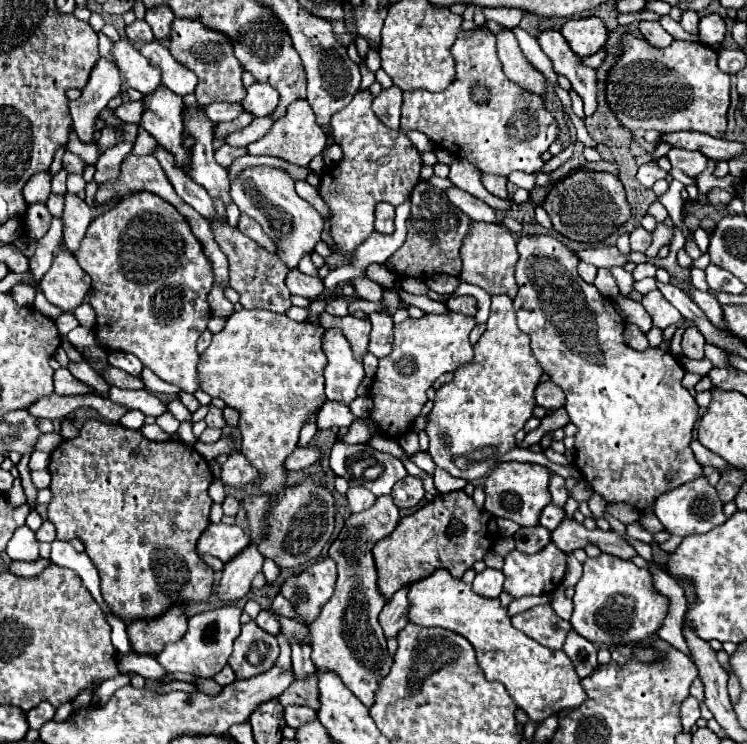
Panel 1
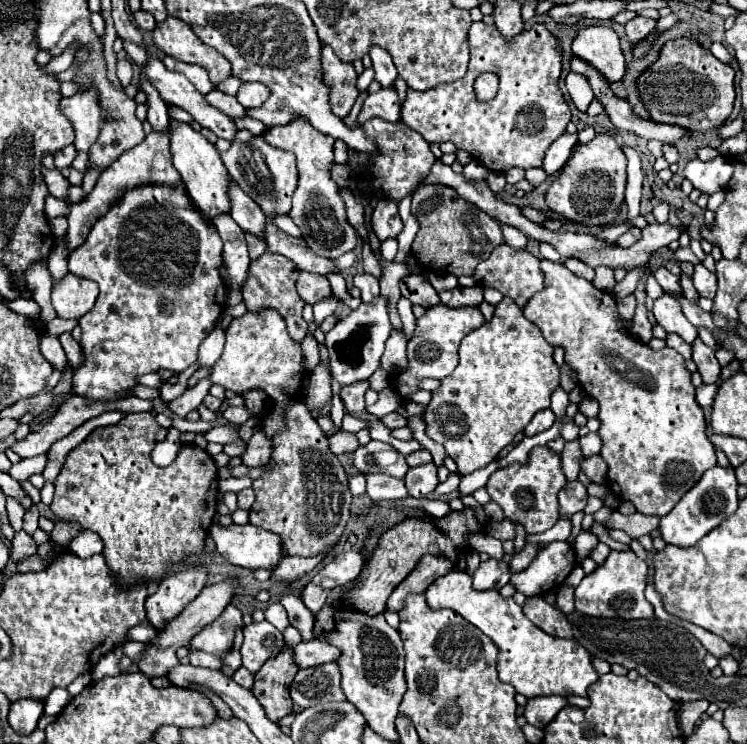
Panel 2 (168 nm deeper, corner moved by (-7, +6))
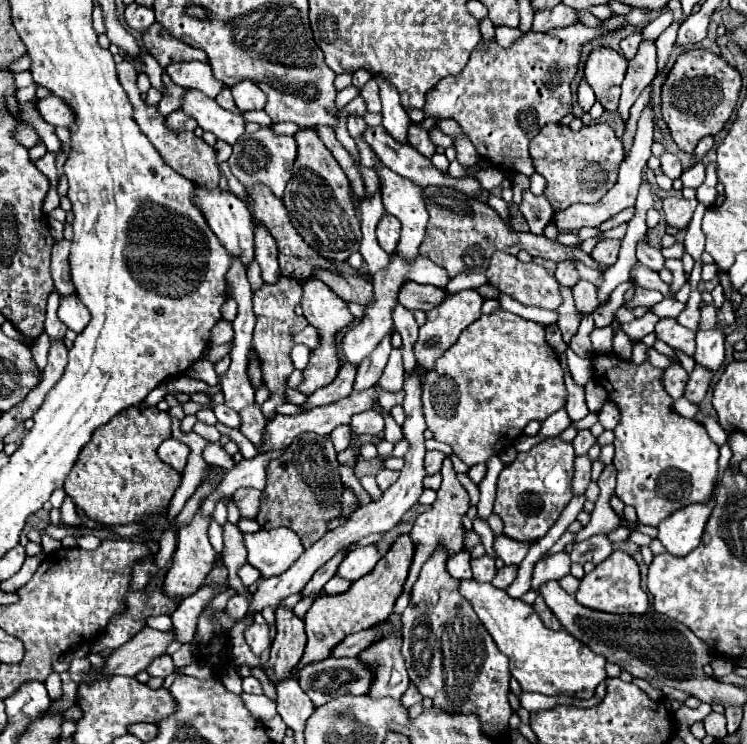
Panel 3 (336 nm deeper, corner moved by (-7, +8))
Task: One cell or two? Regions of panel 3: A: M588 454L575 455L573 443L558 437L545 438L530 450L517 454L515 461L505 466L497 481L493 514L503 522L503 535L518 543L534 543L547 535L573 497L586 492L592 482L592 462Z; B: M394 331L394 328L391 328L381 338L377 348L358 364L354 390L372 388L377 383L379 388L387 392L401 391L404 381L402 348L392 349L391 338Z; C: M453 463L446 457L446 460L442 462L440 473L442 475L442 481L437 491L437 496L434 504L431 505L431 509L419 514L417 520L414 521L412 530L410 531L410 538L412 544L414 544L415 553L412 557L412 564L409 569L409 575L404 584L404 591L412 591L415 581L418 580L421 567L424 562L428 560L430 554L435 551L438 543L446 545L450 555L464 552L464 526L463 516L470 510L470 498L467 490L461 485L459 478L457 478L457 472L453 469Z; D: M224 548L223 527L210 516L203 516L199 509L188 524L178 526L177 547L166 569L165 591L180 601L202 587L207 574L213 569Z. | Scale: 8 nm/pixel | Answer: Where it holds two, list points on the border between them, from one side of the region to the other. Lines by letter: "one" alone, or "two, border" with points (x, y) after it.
A: two, border (576, 456), (573, 460), (571, 480), (574, 496)
B: two, border (392, 349), (384, 366), (377, 382)
C: one
D: two, border (212, 517), (207, 534), (210, 545), (218, 554)

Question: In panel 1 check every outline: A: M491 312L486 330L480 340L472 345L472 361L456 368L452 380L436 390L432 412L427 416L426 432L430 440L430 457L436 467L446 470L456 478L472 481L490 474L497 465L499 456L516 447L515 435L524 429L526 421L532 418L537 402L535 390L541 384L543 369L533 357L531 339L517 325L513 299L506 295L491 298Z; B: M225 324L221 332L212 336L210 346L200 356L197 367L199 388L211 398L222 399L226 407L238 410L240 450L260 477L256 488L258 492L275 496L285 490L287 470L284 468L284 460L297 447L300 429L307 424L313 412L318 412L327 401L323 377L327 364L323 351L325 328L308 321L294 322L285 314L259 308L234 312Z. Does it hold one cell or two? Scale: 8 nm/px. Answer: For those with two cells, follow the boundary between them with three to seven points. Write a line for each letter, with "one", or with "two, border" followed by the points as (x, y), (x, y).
A: one
B: one

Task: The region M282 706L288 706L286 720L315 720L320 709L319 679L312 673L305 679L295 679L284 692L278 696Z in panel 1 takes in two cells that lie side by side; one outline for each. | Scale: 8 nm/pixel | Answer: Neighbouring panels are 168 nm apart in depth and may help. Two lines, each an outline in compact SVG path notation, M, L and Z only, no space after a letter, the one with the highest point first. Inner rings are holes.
M312 673L305 679L295 679L284 692L278 696L282 706L308 706L315 711L320 709L319 679Z
M288 706L286 710L286 720L315 720L317 711L308 706Z

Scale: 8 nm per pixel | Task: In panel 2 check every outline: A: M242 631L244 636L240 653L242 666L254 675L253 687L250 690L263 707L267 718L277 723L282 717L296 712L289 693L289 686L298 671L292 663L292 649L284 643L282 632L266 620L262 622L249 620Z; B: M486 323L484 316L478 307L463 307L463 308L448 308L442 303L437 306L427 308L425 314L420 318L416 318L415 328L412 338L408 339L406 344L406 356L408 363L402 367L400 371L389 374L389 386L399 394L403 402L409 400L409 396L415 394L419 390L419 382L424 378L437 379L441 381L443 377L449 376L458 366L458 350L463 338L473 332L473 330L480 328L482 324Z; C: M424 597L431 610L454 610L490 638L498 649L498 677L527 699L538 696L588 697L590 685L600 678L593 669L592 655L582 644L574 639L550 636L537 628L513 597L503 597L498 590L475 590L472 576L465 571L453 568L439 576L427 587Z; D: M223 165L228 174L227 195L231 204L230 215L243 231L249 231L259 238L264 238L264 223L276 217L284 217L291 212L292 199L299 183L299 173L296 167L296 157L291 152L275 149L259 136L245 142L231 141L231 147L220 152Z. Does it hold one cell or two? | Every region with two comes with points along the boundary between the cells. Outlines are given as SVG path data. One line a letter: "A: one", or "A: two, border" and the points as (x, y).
A: two, border (285, 644), (279, 653), (271, 657), (253, 674)
B: one
C: one
D: two, border (230, 174), (250, 197), (268, 219)

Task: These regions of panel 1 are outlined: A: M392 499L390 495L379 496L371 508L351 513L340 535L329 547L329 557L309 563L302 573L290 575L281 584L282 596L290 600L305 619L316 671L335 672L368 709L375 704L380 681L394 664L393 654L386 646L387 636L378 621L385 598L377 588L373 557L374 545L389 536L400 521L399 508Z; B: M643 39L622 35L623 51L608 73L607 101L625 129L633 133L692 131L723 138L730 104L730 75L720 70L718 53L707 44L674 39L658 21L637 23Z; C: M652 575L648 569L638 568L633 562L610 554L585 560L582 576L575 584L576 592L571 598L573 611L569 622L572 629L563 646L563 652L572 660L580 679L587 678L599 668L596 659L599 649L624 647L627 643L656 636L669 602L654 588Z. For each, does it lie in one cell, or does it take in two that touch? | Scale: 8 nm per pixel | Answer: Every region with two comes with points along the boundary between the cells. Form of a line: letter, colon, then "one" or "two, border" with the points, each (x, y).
A: two, border (329, 556), (336, 564), (337, 575), (334, 591), (307, 625)
B: two, border (643, 39), (656, 47), (665, 47), (675, 39)
C: two, border (572, 629), (591, 641), (598, 649)

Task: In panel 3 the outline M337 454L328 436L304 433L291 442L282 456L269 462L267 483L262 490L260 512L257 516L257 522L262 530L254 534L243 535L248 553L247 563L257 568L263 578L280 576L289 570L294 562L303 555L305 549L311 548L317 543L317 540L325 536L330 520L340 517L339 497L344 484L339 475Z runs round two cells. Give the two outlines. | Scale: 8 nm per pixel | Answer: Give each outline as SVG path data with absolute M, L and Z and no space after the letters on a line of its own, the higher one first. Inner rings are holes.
M304 433L291 442L282 456L270 461L257 516L260 527L264 530L289 528L306 549L323 538L330 520L340 517L339 497L344 484L339 475L337 454L328 436Z
M279 527L244 534L247 563L257 568L263 578L280 576L303 555L305 547L293 530Z

